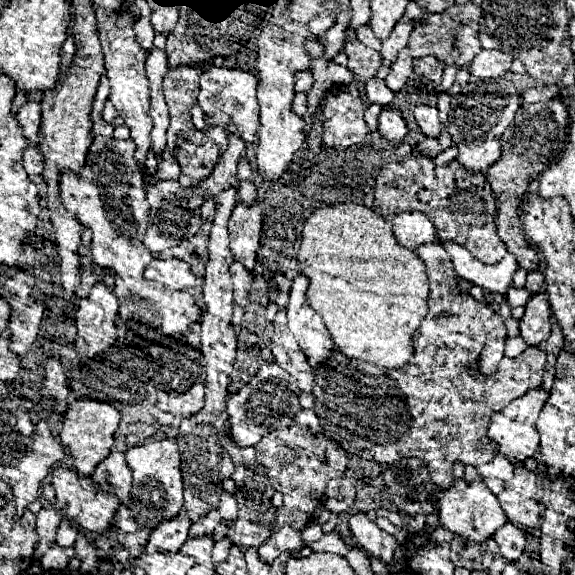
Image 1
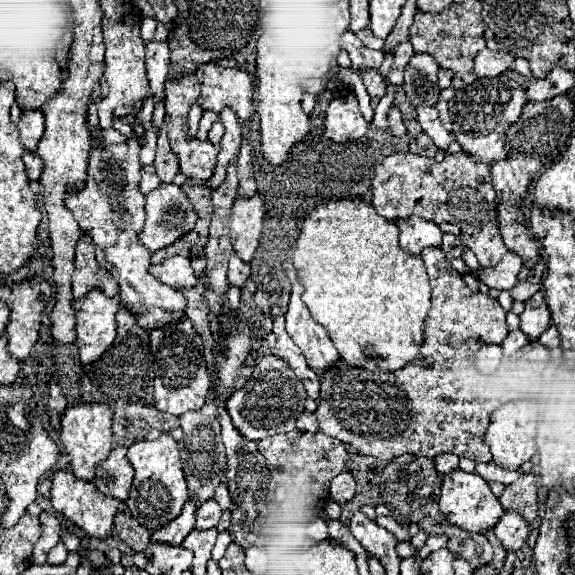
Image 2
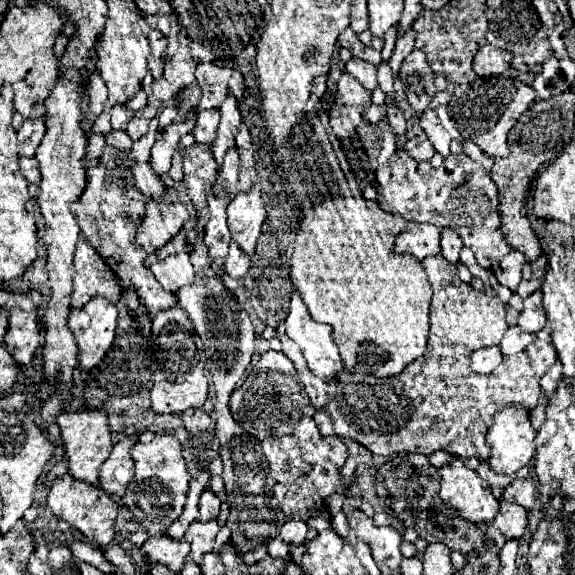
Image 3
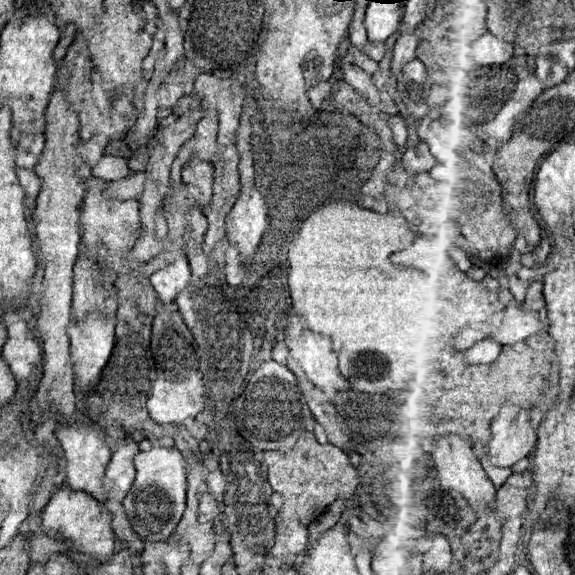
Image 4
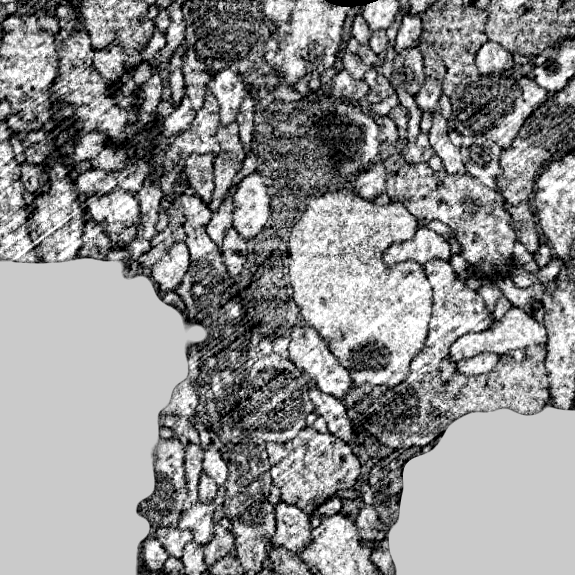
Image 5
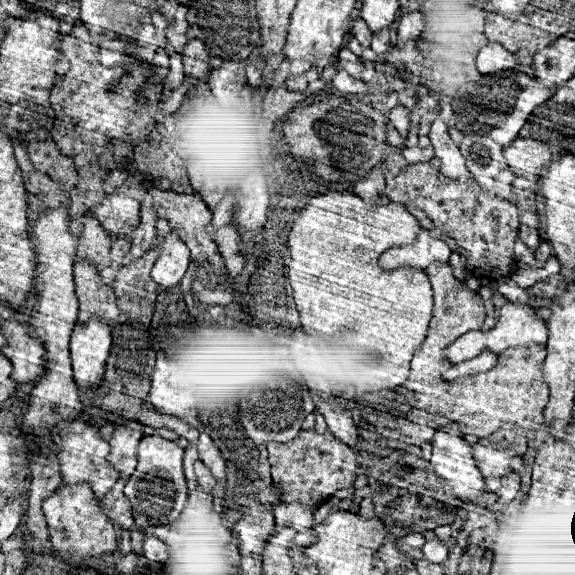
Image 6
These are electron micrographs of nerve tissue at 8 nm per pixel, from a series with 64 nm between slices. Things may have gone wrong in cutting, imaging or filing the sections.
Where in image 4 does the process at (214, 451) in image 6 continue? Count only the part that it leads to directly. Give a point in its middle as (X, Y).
(216, 486)

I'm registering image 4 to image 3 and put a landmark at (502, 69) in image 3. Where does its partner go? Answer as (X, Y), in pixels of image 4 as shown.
(503, 59)

